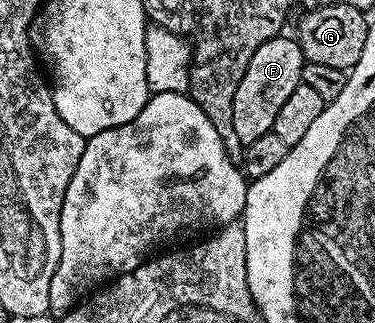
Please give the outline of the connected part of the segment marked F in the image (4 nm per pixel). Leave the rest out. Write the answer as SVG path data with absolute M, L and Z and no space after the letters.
M282 34L275 36L263 46L259 46L251 56L243 80L235 90L233 117L235 118L235 134L239 134L239 142L247 145L255 142L255 138L263 138L263 134L272 132L275 118L279 118L279 110L283 102L291 95L291 90L299 86L301 71L306 63L301 46L292 35Z

